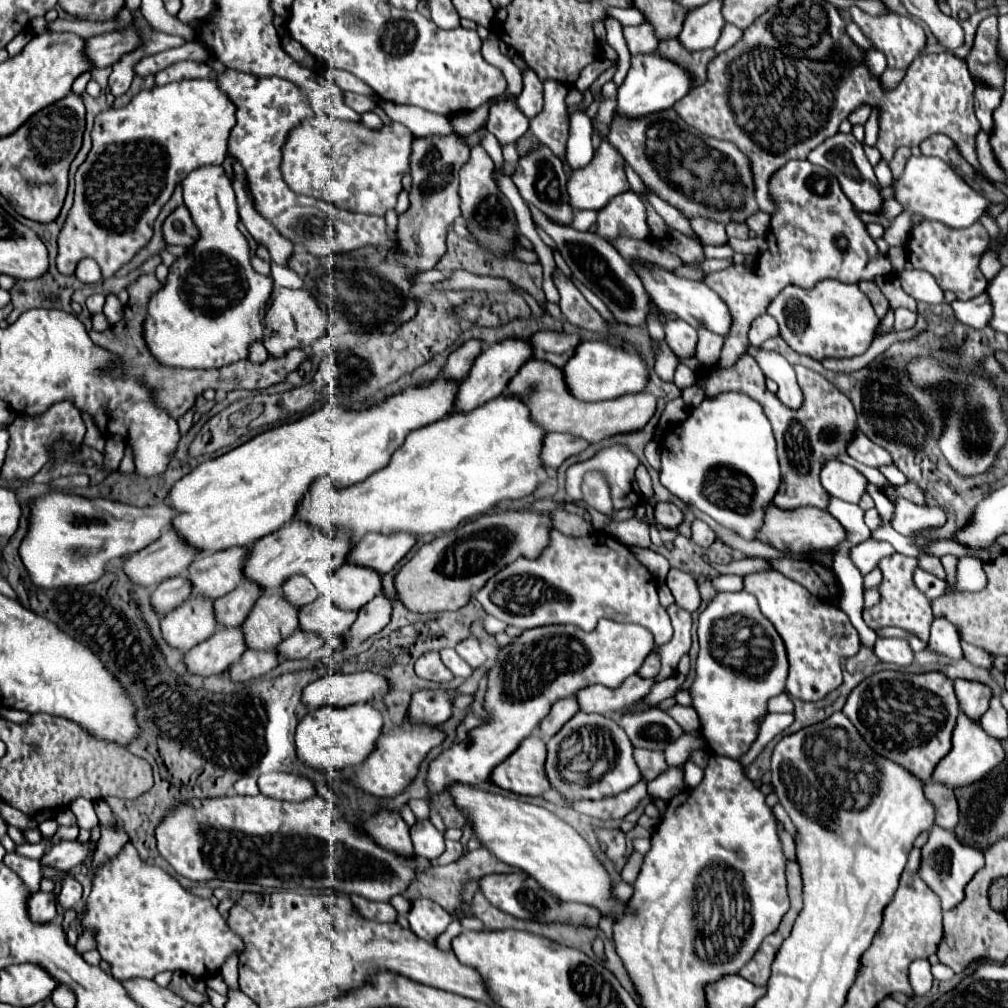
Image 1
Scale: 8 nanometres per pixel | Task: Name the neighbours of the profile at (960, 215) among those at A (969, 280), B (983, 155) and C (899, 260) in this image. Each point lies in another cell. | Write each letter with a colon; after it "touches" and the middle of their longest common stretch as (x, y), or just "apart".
A: touches (951, 227)
B: apart
C: touches (898, 245)

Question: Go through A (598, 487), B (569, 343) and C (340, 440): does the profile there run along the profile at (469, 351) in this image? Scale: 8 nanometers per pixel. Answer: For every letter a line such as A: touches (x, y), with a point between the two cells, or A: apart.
A: apart
B: apart
C: touches (448, 379)

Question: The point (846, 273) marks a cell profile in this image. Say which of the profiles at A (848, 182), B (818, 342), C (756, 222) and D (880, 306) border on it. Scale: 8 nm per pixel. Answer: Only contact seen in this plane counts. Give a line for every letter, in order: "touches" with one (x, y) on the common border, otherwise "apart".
A: touches (838, 183)
B: touches (807, 288)
C: touches (769, 225)
D: touches (864, 280)

